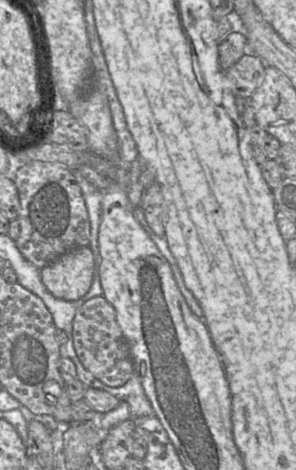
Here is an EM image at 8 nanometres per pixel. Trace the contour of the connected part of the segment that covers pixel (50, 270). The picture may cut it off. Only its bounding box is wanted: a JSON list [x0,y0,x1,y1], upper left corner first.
[40,246,93,301]

